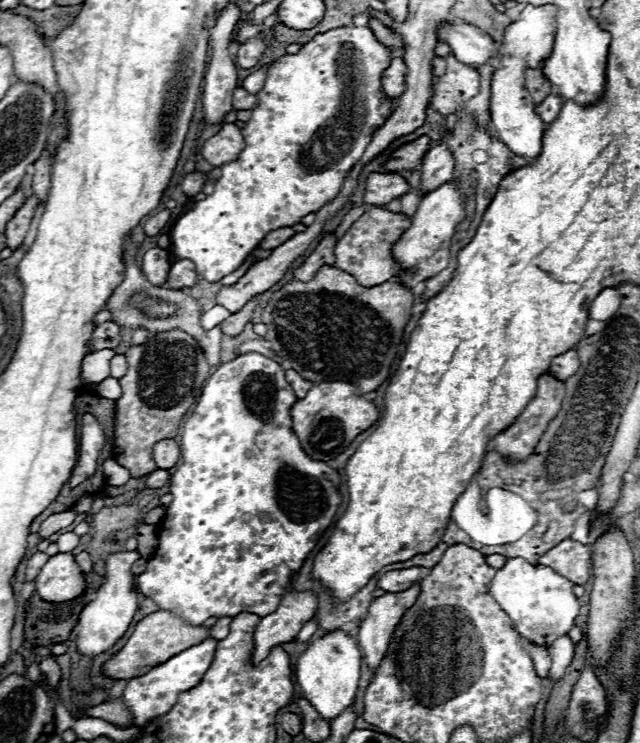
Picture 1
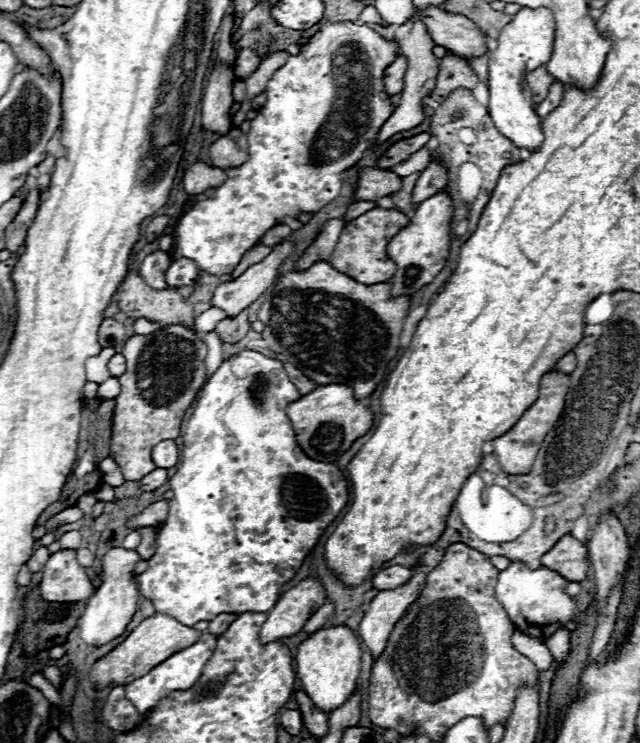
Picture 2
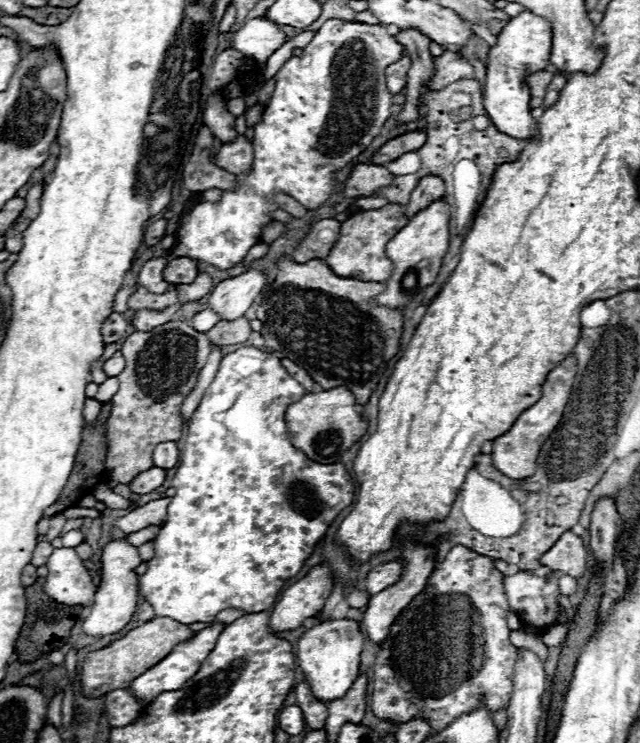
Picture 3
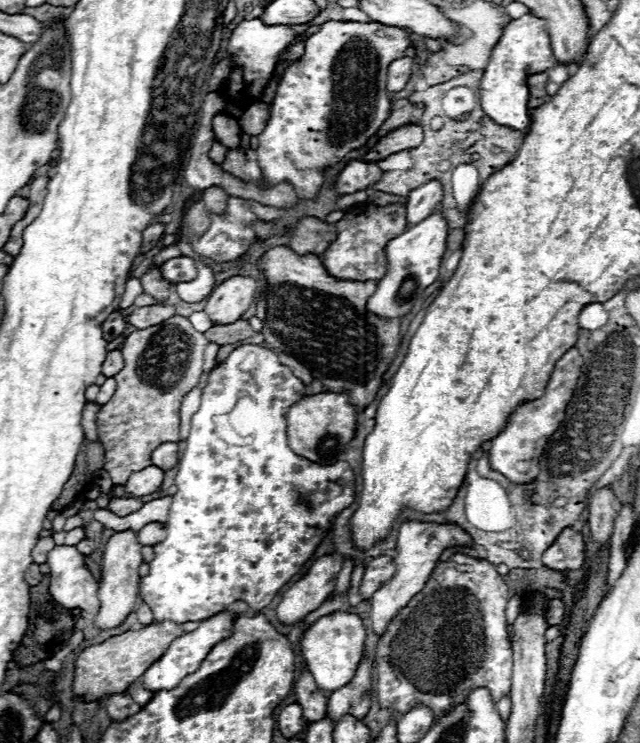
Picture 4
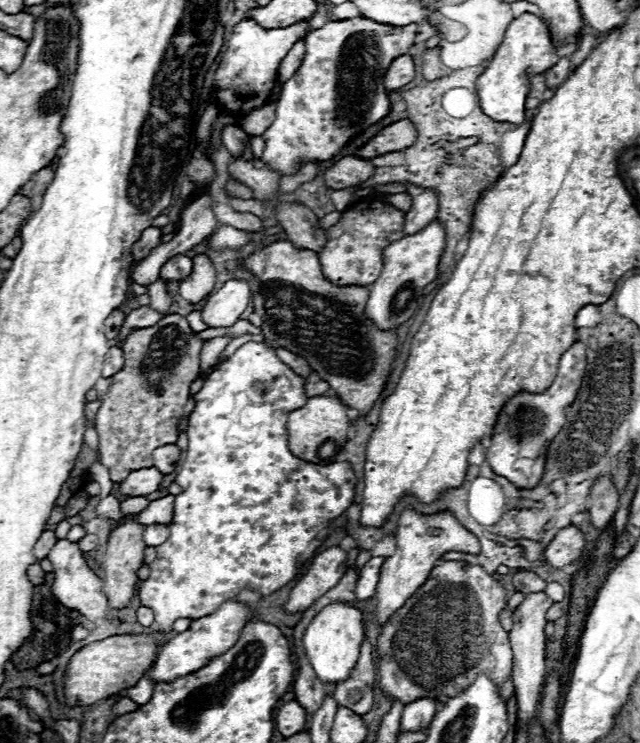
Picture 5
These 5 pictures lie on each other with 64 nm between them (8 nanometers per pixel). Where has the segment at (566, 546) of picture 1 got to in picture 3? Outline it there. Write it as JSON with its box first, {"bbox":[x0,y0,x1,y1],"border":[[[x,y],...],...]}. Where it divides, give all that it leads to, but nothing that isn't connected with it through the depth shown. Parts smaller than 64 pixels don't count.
{"bbox":[540,530,586,578],"border":[[[568,530],[546,554],[542,554],[540,562],[554,572],[564,572],[572,578],[580,578],[586,570],[586,546],[582,544],[580,536]]]}

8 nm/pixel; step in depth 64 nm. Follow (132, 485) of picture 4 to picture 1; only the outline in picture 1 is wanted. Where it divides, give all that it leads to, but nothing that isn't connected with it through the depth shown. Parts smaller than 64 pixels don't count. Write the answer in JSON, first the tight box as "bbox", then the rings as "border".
{"bbox":[146,468,170,488],"border":[[[158,468],[158,470],[154,470],[152,474],[148,474],[148,478],[146,478],[146,488],[162,488],[164,484],[168,484],[168,480],[170,480],[168,470]]]}

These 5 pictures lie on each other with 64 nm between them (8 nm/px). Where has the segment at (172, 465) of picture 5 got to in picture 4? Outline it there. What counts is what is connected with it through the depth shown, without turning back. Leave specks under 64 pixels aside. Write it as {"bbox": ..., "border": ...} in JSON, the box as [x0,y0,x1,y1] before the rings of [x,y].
{"bbox":[152,442,178,470],"border":[[[166,442],[162,446],[158,446],[152,452],[152,464],[162,468],[162,470],[170,470],[178,464],[178,444],[176,442]]]}

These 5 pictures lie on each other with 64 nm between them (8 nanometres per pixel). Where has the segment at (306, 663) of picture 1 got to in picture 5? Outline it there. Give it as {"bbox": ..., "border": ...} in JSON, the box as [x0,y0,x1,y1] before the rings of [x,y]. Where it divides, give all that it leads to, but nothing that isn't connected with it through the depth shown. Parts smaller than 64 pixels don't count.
{"bbox":[302,602,364,682],"border":[[[332,602],[324,606],[308,624],[302,636],[302,646],[304,652],[316,670],[318,678],[322,682],[340,682],[350,676],[350,670],[354,668],[358,654],[360,654],[360,644],[364,640],[364,616],[358,608],[354,608],[348,602]]]}

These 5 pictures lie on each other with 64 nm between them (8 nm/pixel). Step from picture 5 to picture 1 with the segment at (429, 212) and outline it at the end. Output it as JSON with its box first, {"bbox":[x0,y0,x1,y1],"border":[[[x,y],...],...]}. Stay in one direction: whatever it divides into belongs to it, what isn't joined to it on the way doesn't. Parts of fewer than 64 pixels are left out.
{"bbox":[420,146,454,194],"border":[[[434,146],[428,150],[424,164],[420,168],[420,194],[428,194],[430,190],[436,190],[438,186],[452,180],[454,172],[454,158],[448,152],[446,146]]]}

